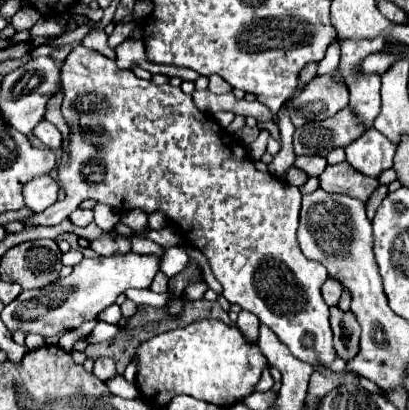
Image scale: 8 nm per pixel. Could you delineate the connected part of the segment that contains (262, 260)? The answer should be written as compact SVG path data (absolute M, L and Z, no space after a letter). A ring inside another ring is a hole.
M76 45L70 55L66 57L64 65L62 65L62 85L64 85L64 101L62 101L62 115L66 119L66 123L70 125L70 137L62 143L64 147L64 155L62 155L62 161L60 161L60 169L58 169L58 183L60 187L66 191L66 199L56 203L54 207L38 213L38 215L30 215L26 219L22 219L24 225L58 225L62 219L66 219L84 199L96 199L100 203L106 203L110 205L114 211L130 211L130 209L142 209L146 213L152 213L152 211L162 211L170 221L174 221L172 225L178 229L178 233L184 237L184 239L190 239L190 243L202 251L208 261L210 261L210 267L212 267L212 273L214 277L218 279L218 283L222 285L222 295L230 301L230 303L236 303L240 305L244 311L250 311L254 313L260 323L264 323L266 327L270 327L276 337L290 349L290 353L294 357L298 357L300 361L306 361L310 365L328 365L336 359L336 353L332 349L332 329L330 329L330 323L328 323L328 305L324 303L322 299L322 293L320 293L320 287L324 285L324 281L328 279L328 273L326 273L326 267L322 263L316 263L312 259L306 259L304 253L300 251L300 245L296 241L296 229L298 229L298 213L300 213L300 189L298 187L292 187L290 183L282 181L282 179L276 179L268 173L260 173L254 169L254 161L248 159L248 151L238 145L234 141L232 145L232 135L228 131L224 131L222 127L216 125L216 121L202 113L194 101L192 101L192 95L186 95L180 87L172 87L172 85L154 85L152 81L144 81L144 79L138 79L132 71L128 69L118 69L114 65L112 59L96 53L96 51L90 51L82 45ZM84 107L96 107L96 111L92 113L86 113Z

